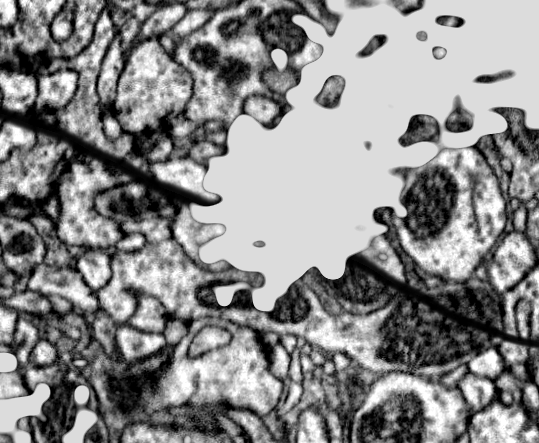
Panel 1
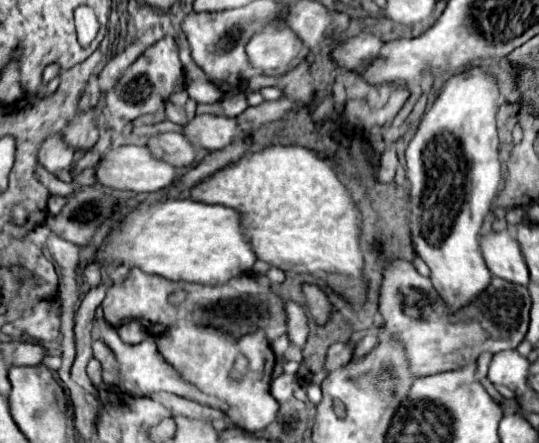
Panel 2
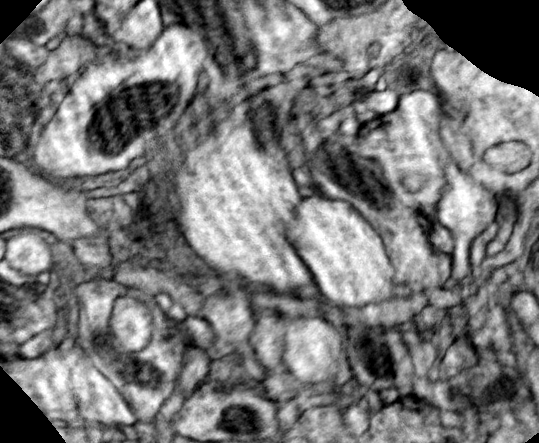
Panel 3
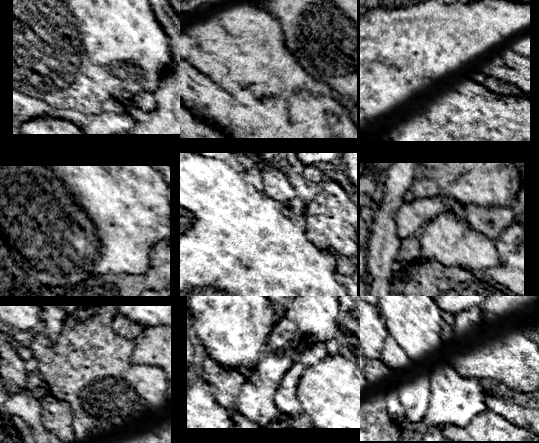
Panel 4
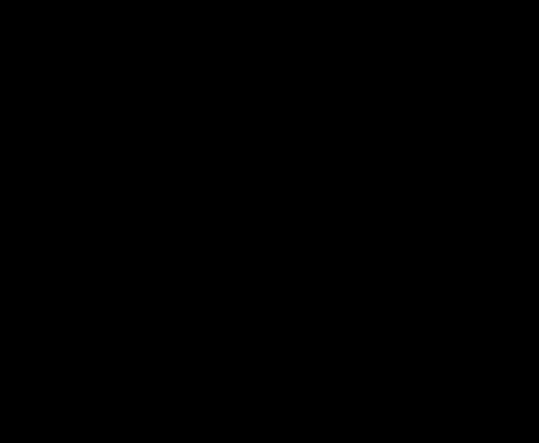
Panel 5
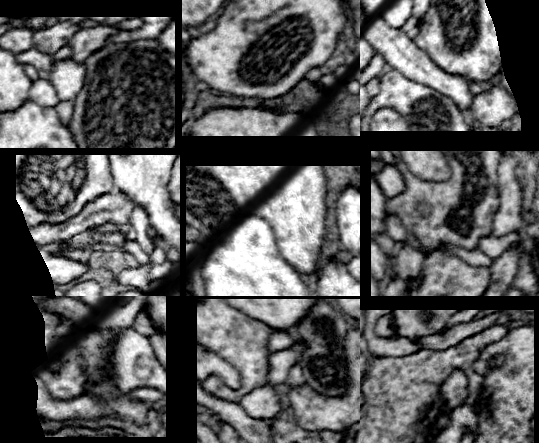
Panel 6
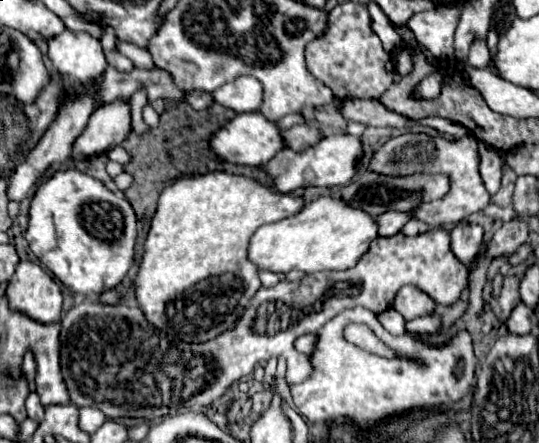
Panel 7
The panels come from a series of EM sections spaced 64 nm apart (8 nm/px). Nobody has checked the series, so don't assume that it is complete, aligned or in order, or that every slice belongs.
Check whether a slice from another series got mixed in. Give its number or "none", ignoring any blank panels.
4

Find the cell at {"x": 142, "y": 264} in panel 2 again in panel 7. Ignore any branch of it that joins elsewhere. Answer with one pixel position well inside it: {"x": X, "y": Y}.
{"x": 323, "y": 237}

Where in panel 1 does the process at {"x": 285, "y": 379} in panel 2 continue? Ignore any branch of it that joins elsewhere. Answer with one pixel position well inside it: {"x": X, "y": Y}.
{"x": 294, "y": 396}

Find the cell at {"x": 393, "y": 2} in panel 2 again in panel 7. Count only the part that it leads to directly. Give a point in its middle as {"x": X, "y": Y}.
{"x": 81, "y": 57}

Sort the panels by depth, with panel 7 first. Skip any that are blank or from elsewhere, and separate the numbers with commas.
7, 1, 6, 3, 2

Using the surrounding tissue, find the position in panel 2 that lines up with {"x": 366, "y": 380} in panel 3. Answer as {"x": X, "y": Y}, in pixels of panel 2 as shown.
{"x": 83, "y": 193}

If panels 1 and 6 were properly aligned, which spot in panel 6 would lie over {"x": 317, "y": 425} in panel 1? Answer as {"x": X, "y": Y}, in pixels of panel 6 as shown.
{"x": 82, "y": 259}

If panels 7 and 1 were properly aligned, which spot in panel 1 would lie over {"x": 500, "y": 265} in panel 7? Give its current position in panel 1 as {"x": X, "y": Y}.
{"x": 58, "y": 302}

